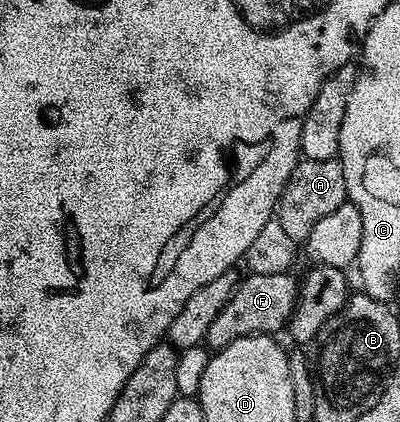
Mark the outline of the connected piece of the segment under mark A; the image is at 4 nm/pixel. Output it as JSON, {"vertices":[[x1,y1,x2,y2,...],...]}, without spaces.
{"vertices":[[338,157,329,160,309,160,303,158,295,165,289,180,285,184,283,194,279,197,277,217,285,228,286,235,291,236,295,243,306,243,309,232,329,212,341,208,341,204,347,201,347,189,345,188,345,172]]}

